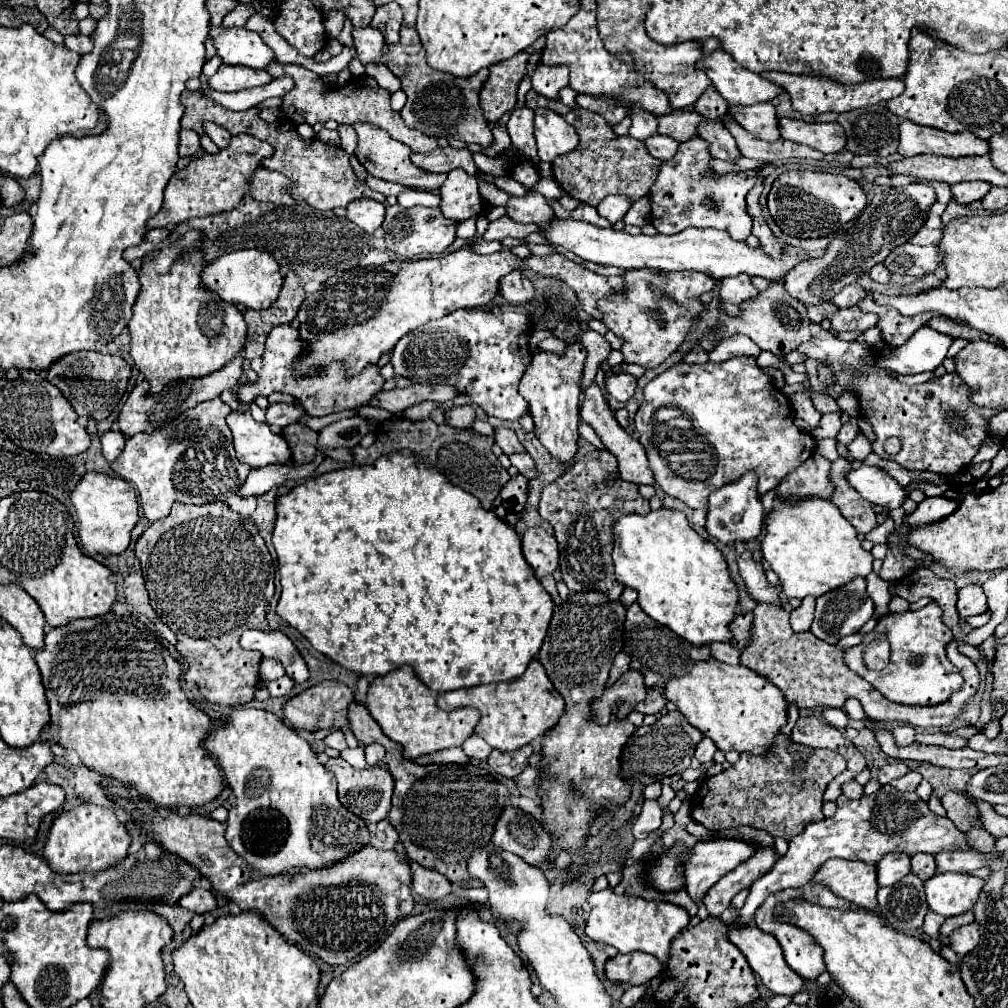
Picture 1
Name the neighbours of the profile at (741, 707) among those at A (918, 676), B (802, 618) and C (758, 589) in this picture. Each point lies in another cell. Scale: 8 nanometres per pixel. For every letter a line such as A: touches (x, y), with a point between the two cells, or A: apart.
A: apart
B: apart
C: apart

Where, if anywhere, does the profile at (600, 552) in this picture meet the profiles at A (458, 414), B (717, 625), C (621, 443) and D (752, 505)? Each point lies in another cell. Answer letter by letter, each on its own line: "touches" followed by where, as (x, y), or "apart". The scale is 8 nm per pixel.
A: apart
B: touches (613, 544)
C: touches (617, 468)
D: apart

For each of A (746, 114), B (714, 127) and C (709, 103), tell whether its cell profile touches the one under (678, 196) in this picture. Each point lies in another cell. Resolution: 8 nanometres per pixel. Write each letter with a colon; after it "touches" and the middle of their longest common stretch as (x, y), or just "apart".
A: apart
B: touches (707, 145)
C: apart

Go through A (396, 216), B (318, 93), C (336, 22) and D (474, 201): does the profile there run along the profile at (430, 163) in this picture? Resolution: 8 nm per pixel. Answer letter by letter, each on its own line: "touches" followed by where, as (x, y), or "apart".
A: apart
B: touches (425, 152)
C: apart
D: touches (464, 171)

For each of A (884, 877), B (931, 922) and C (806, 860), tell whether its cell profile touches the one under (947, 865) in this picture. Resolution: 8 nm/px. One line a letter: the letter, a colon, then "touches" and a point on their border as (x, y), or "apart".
A: apart
B: apart
C: touches (953, 850)

